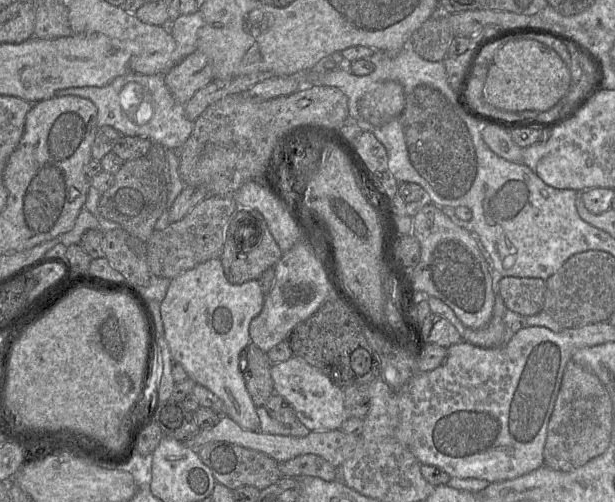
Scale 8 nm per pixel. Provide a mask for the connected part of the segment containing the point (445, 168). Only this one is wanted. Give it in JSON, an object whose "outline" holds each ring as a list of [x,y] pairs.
{"outline":[[[427,84],[417,86],[406,95],[402,123],[410,160],[419,174],[434,189],[434,196],[429,196],[430,203],[444,207],[450,202],[465,202],[465,196],[468,195],[477,175],[477,153],[465,122],[447,98],[433,86]]]}

